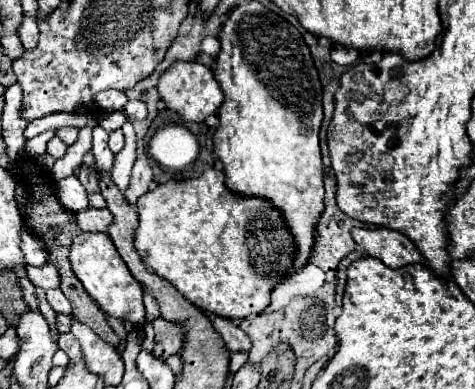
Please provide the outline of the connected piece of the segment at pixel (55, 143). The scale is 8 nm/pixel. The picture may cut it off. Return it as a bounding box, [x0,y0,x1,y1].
[46,137,66,159]

